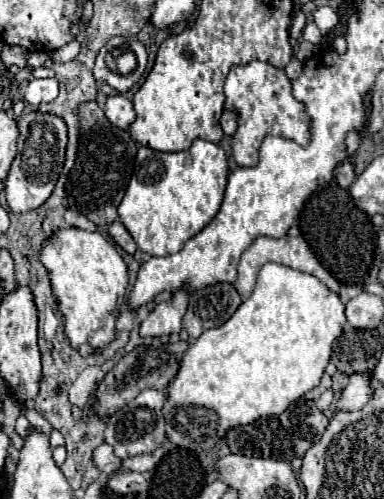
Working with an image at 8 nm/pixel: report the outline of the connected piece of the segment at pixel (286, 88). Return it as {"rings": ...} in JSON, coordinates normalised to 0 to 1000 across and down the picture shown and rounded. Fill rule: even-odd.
{"rings":[[[654,124],[643,132],[612,132],[586,160],[586,216],[612,216],[622,224],[622,253],[607,269],[607,313],[622,333],[664,333],[674,313],[674,293],[695,271],[734,273],[768,281],[784,293],[805,285],[799,228],[794,212],[773,204],[758,188],[758,164],[737,136],[701,124]]]}

